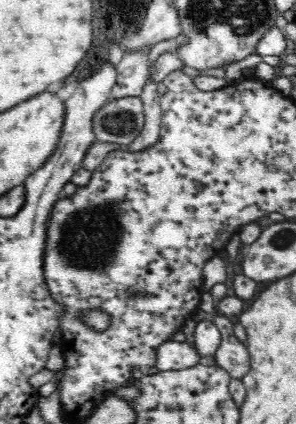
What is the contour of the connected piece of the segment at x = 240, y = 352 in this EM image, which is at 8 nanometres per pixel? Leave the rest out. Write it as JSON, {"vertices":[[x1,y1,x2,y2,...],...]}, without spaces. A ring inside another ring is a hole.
{"vertices":[[202,309,193,317,195,322,212,320,220,329,221,343,215,352,216,366,224,369,234,380,242,380,250,371,251,363,248,349,234,335,233,324,222,314,211,314]]}

